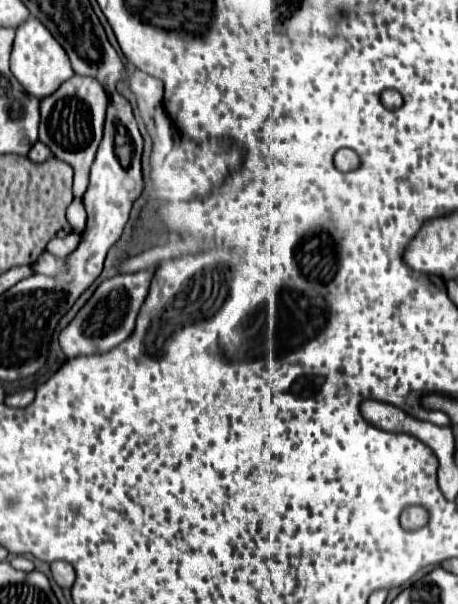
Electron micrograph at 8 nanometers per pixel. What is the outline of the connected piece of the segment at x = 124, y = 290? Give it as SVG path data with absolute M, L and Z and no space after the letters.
M155 269L151 271L139 271L129 275L115 275L111 279L105 279L91 299L79 309L79 313L73 317L73 321L61 329L59 333L59 345L67 357L79 357L79 355L93 355L103 353L113 347L117 347L121 341L125 341L133 327L137 313L147 297L151 279L155 275Z

